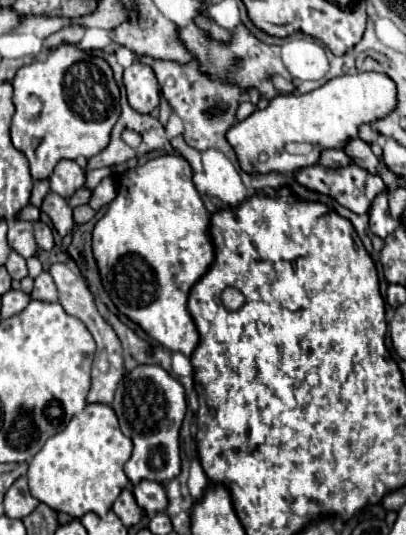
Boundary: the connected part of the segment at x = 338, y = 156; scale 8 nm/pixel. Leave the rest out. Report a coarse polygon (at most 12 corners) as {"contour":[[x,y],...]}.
{"contour":[[324,149],[324,167],[348,167],[352,161],[344,151]]}

